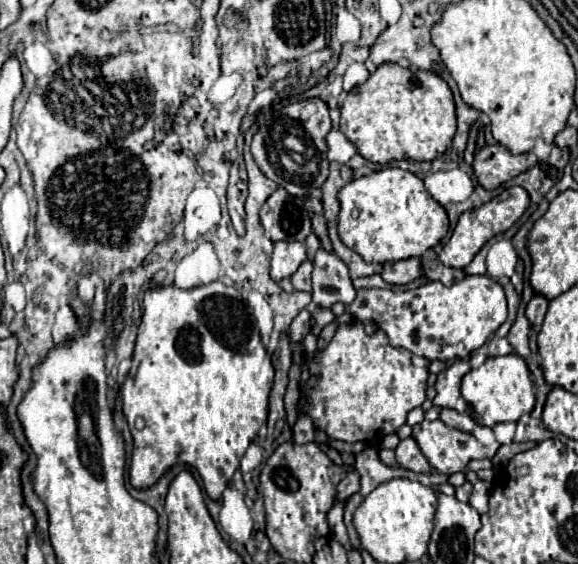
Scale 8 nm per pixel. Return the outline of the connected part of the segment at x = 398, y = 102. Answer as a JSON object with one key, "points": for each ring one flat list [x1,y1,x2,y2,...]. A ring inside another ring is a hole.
{"points":[[381,64,365,84,355,86,341,108,341,130,355,144,357,152,375,164,387,164,391,160,435,160,451,144,455,124,455,102,447,82,427,70,411,70,399,64]]}

